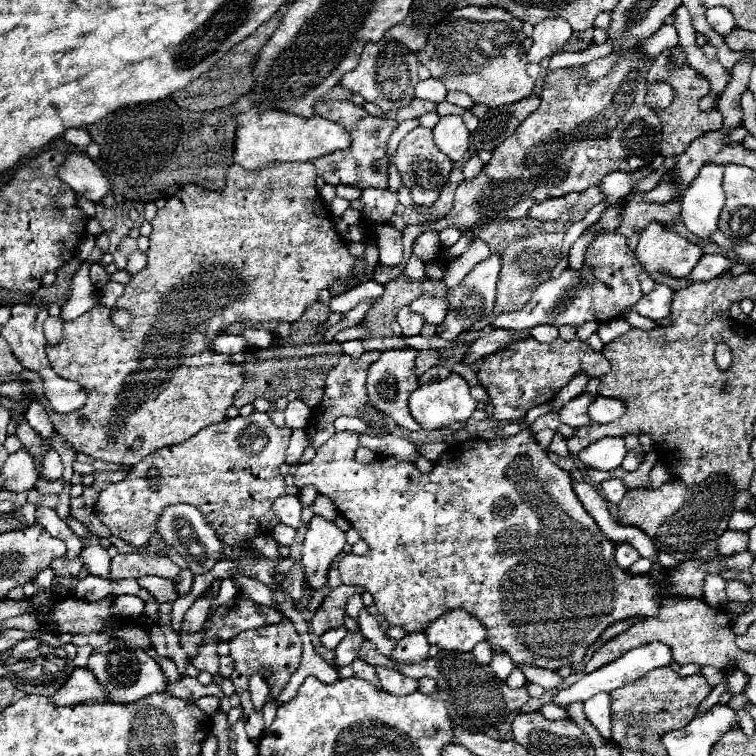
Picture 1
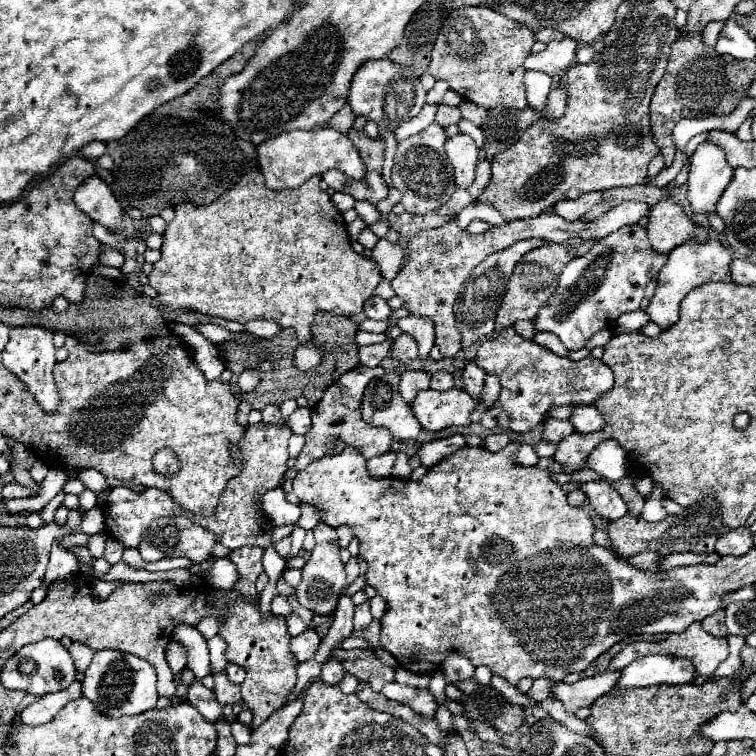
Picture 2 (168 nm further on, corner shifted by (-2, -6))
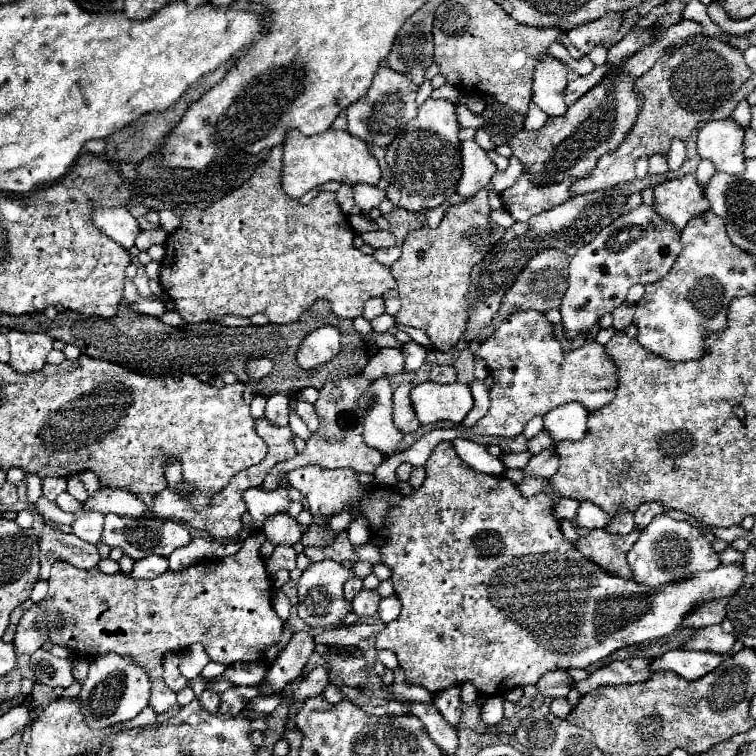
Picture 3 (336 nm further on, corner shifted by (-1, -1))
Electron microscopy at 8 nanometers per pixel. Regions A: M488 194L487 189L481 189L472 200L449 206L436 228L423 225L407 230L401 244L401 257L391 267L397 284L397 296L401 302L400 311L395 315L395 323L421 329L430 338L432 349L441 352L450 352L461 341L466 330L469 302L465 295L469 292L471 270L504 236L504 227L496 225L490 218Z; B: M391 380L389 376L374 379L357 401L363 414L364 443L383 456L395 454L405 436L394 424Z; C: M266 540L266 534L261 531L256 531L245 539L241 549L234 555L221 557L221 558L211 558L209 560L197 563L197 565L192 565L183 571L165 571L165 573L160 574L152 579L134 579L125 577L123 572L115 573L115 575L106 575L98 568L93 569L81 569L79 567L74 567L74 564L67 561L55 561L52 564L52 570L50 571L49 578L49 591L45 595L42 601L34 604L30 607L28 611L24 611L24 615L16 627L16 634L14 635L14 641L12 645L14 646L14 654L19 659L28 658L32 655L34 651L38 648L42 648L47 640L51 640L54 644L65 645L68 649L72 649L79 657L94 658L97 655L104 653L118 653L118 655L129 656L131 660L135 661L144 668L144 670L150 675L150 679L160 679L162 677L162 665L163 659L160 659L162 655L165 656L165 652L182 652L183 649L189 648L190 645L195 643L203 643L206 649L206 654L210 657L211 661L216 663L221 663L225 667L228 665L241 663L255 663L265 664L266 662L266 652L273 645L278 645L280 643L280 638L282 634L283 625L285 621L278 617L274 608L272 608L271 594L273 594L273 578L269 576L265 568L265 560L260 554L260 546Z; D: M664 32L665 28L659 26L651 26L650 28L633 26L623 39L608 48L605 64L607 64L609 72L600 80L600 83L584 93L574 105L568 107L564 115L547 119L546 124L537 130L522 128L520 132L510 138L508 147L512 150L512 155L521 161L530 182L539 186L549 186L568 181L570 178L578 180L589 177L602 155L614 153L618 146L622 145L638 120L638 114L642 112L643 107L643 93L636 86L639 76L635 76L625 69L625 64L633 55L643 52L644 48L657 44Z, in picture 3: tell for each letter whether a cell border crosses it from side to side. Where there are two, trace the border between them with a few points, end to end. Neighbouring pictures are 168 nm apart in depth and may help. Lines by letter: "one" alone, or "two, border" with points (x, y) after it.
A: one
B: one
C: one
D: one

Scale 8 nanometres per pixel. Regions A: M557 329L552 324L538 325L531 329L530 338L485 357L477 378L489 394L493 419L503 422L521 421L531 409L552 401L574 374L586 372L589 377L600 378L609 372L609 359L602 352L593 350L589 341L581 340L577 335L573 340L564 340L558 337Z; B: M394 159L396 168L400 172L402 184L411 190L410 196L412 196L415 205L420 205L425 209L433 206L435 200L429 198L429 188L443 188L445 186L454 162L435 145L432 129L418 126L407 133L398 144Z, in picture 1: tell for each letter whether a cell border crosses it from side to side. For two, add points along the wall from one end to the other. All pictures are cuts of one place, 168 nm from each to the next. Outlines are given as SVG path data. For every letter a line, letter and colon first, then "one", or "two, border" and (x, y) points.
A: two, border (531, 337), (541, 342), (550, 342), (558, 337)
B: one

